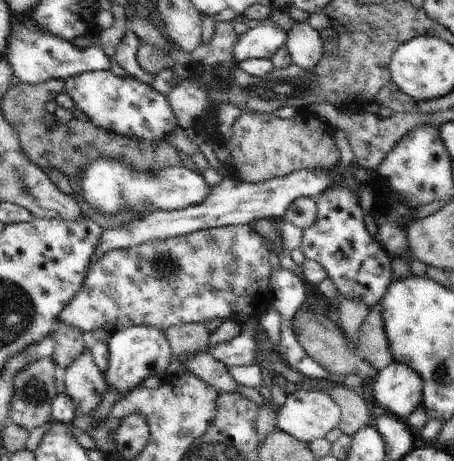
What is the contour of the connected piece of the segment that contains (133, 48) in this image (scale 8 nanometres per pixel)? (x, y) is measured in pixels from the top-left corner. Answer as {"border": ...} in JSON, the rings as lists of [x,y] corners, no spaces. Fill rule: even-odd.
{"border":[[[127,29],[117,46],[113,58],[130,76],[136,77],[141,82],[151,84],[156,76],[146,72],[137,61],[137,50],[141,44],[140,37],[133,30]]]}

